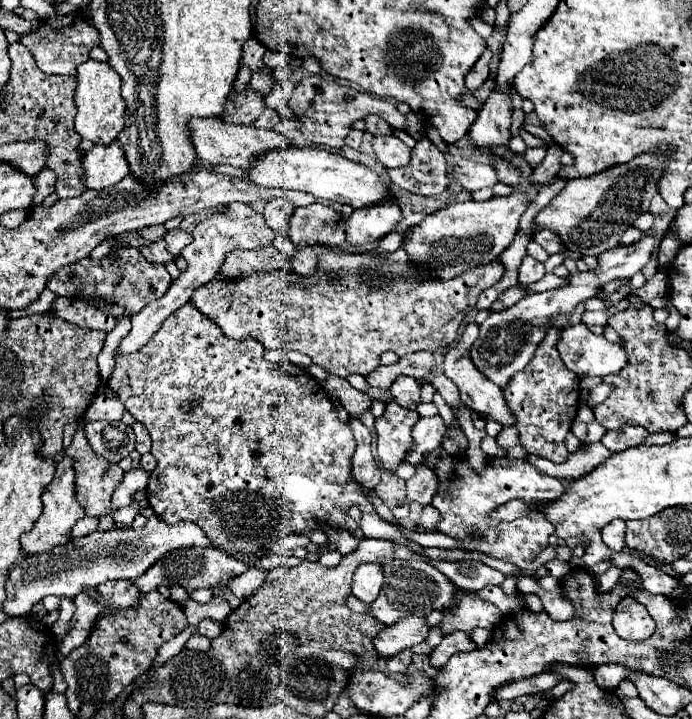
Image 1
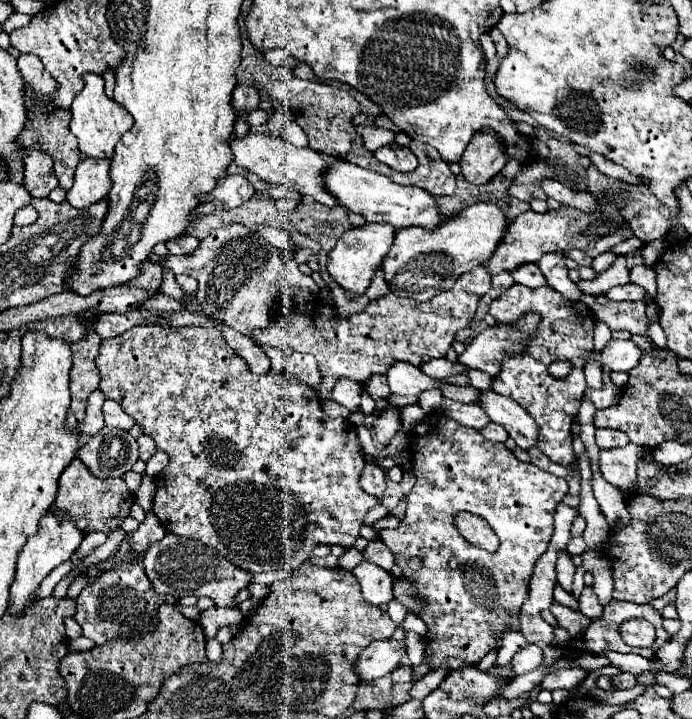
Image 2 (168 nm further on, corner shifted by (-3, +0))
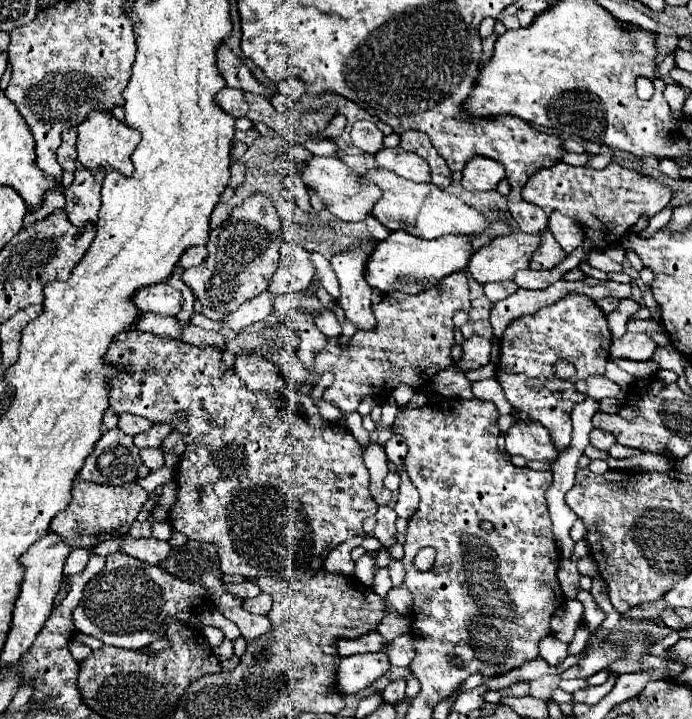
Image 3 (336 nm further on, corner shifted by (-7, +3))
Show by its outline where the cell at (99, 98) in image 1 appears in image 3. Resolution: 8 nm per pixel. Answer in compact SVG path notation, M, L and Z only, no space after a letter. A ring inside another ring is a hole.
M94 112L90 114L90 118L86 118L86 122L78 124L78 144L76 144L76 150L78 150L78 162L90 170L90 172L96 172L96 170L104 170L104 172L120 172L122 176L132 176L134 172L134 166L132 166L132 152L136 148L136 144L140 142L140 134L136 130L130 130L124 122L118 122L112 114L108 112Z

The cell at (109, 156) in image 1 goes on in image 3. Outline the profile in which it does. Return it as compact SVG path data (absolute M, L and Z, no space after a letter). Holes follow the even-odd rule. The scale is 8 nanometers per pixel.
M86 170L74 172L74 182L64 190L66 196L66 214L68 220L78 226L96 226L100 210L100 188L104 182L102 170L98 174L86 174Z

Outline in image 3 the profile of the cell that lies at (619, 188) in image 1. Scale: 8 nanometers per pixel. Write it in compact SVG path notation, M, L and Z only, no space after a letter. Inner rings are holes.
M516 232L494 238L490 246L478 250L466 266L466 272L478 284L514 280L514 272L528 268L530 254L538 246L538 236Z

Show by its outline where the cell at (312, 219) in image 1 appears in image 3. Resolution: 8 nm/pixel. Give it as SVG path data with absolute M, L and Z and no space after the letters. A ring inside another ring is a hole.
M284 242L280 248L280 266L270 282L272 294L290 294L304 290L312 276L314 264L309 260L308 252L296 242Z

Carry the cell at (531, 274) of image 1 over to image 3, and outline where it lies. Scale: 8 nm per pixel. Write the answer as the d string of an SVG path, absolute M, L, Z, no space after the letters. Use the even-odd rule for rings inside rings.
M582 247L576 248L564 262L560 262L558 266L554 266L550 270L530 270L530 268L518 270L514 282L526 290L544 290L550 284L554 284L556 280L560 280L566 272L577 267L580 260L582 260Z

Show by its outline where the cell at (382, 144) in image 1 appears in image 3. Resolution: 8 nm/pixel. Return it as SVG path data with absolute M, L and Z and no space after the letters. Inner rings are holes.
M396 146L396 148L382 148L374 156L380 168L396 172L398 176L412 182L424 182L424 184L430 182L428 162L424 158L418 158L418 154L410 154L400 146Z

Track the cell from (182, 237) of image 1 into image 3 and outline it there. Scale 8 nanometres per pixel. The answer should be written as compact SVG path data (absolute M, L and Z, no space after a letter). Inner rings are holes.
M192 246L190 250L186 250L184 254L182 254L182 258L180 258L180 266L186 270L186 268L192 268L192 266L200 266L204 260L206 260L206 256L208 256L208 252L206 252L206 248L202 248L202 246Z

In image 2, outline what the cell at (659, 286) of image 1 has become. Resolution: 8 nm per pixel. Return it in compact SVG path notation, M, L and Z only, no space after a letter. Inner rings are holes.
M626 283L626 285L612 287L610 291L606 291L606 297L612 299L612 301L614 299L616 301L622 301L622 299L644 299L646 297L646 289L640 289L634 283Z

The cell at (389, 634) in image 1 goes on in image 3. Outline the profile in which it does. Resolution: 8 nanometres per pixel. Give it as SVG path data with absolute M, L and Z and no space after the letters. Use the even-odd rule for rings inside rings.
M384 652L356 654L356 656L342 658L334 680L334 688L342 696L358 694L360 690L368 688L374 680L378 680L382 674L386 674L388 668L390 664Z

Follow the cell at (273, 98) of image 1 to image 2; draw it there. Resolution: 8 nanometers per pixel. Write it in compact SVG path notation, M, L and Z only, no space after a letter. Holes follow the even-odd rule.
M254 109L254 111L250 111L248 118L246 118L246 122L250 127L256 127L256 125L262 125L262 123L266 123L266 119L270 117L270 113L268 111L264 111L264 109Z

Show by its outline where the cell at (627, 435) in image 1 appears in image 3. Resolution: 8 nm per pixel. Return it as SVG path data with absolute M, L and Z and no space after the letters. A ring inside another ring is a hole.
M592 430L590 432L590 444L598 450L610 450L614 444L614 436L610 436L604 430Z

